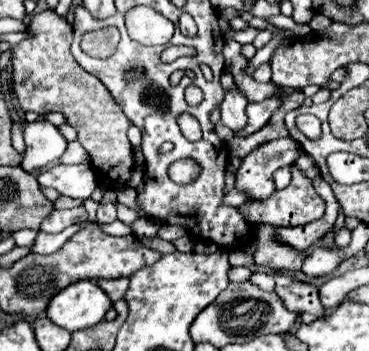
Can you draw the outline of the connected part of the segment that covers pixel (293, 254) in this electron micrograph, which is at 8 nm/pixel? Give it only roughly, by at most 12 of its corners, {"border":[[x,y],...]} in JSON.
{"border":[[260,225],[254,263],[300,271],[300,251],[274,241],[274,225]]}

